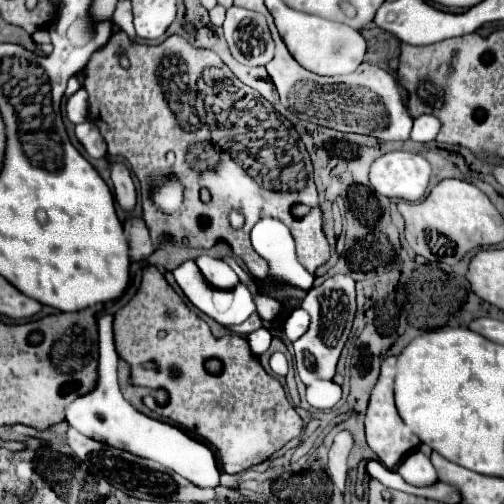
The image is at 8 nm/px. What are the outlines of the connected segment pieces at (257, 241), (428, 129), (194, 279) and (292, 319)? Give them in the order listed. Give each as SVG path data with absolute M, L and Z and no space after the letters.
M264 218L253 227L250 239L254 250L270 264L266 282L286 282L302 290L310 290L314 274L306 272L296 260L290 230L274 218Z
M420 116L414 120L414 128L412 128L412 134L410 138L414 142L430 142L438 136L440 132L440 120L436 116Z
M194 260L182 264L182 292L200 312L204 312L222 326L242 324L256 310L252 294L246 286L238 286L230 292L212 288L204 280Z
M302 308L292 310L282 324L282 332L290 342L298 340L306 332L306 328L308 328L308 312L304 312Z

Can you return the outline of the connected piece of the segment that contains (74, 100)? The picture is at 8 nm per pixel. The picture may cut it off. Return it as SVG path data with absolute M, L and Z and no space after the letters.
M80 88L74 96L68 98L66 114L68 114L68 120L74 120L74 124L84 122L88 118L88 94L84 88Z

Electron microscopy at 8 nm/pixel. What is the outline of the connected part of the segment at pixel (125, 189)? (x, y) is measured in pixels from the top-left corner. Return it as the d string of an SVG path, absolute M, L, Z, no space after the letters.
M114 164L112 166L112 184L114 184L114 196L120 204L122 210L130 212L136 206L136 190L134 182L130 178L130 172L124 164Z

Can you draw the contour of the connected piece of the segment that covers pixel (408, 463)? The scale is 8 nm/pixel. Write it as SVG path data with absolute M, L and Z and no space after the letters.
M414 450L412 454L408 454L402 460L402 464L396 468L396 472L412 486L430 486L438 480L430 458L424 456L420 450Z

